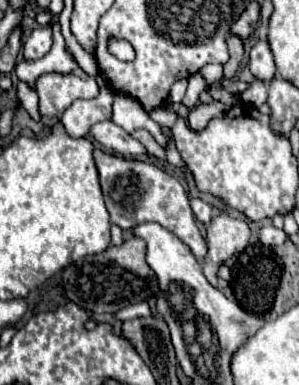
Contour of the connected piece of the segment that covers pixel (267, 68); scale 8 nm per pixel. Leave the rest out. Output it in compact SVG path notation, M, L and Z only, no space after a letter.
M260 40L252 52L250 52L250 64L248 64L252 76L256 80L262 80L264 84L268 84L274 74L276 74L276 68L274 68L274 58L270 54L270 48L268 48L268 42L266 40Z

